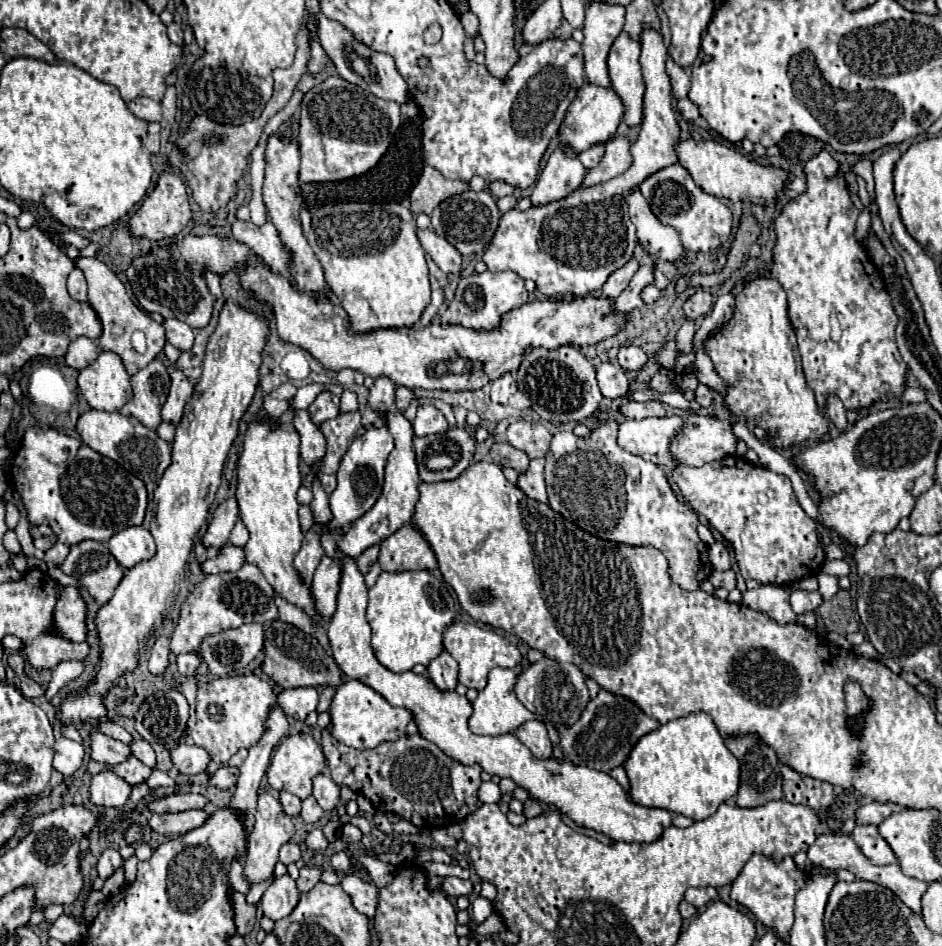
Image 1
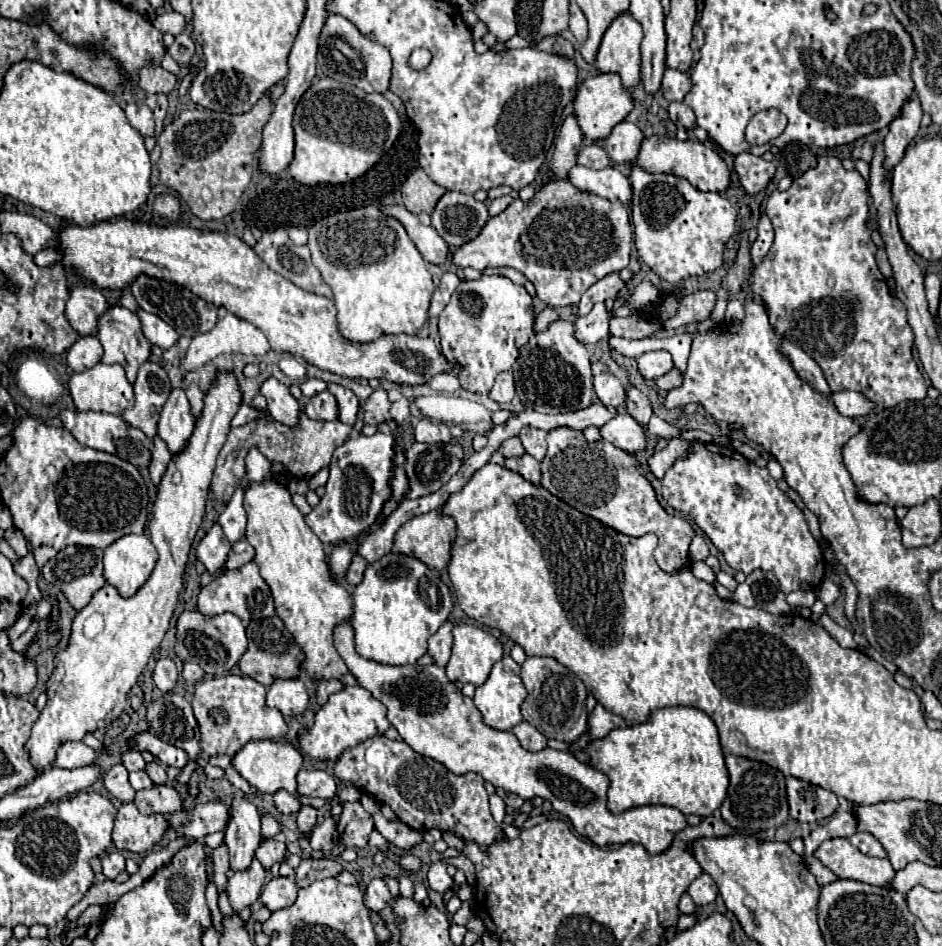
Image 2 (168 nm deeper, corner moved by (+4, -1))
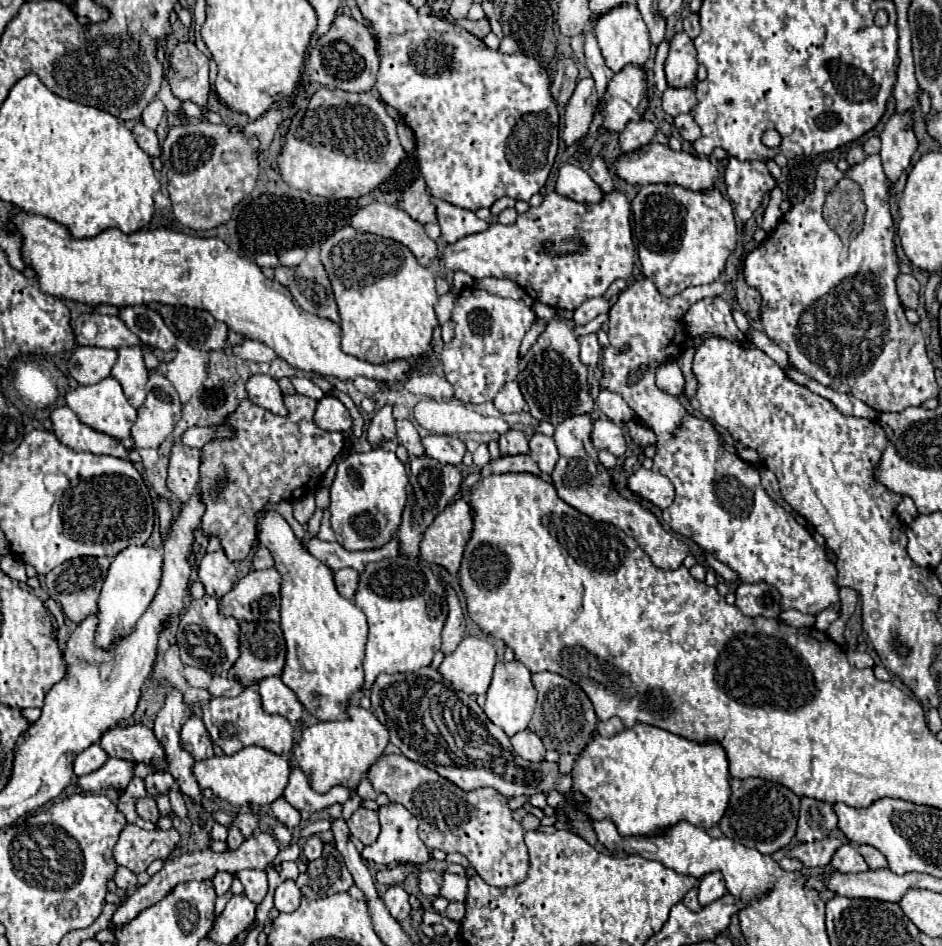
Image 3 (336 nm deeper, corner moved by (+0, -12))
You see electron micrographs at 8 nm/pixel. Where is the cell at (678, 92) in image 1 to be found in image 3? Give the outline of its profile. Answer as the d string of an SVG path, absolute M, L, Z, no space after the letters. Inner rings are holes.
M668 88L662 94L662 108L666 114L670 116L678 116L678 114L686 114L696 106L696 94L694 88Z

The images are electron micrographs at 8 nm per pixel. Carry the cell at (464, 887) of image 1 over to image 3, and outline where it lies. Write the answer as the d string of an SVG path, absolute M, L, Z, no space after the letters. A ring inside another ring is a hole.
M434 870L418 872L418 888L422 890L422 894L438 896L440 894L440 886L442 886L442 878L440 878L438 872L434 872Z

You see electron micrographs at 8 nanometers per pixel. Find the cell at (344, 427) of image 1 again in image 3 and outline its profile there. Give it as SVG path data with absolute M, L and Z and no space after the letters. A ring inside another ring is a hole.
M284 392L288 414L278 416L250 400L242 400L226 418L226 426L234 430L234 436L214 438L202 446L198 492L206 510L200 530L204 536L220 540L230 562L244 560L250 554L260 510L266 504L314 494L324 472L344 448L342 432L326 432L314 424L316 402L302 394Z

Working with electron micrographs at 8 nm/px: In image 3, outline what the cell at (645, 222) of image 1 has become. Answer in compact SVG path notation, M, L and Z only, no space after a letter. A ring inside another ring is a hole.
M564 164L560 168L558 180L556 180L556 192L560 196L566 196L574 202L600 202L602 200L602 192L600 188L596 188L596 182L588 176L588 172L580 166L574 164Z

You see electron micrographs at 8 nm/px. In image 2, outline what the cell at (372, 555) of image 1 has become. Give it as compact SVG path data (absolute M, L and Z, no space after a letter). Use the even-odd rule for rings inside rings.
M354 555L352 557L352 563L348 567L348 573L346 573L346 583L354 585L354 587L360 585L360 581L364 579L366 567L368 567L368 561L364 557L360 557L360 555Z

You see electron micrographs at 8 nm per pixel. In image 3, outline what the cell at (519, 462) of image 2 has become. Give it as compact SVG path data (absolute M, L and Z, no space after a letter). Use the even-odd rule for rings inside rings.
M530 454L500 456L496 460L490 460L488 468L490 468L492 474L504 474L504 472L532 472L532 474L540 474L540 468L530 458Z

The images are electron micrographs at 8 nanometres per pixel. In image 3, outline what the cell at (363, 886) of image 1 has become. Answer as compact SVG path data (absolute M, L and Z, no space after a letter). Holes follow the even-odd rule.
M390 886L386 890L386 894L382 896L388 912L398 920L402 922L408 914L410 914L410 902L408 902L408 892L402 888L402 886Z

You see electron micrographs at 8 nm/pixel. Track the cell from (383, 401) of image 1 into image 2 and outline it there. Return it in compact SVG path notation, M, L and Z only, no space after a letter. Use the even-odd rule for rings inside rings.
M380 387L364 403L364 421L372 425L380 425L390 419L388 411L390 411L390 401L386 397L386 391Z

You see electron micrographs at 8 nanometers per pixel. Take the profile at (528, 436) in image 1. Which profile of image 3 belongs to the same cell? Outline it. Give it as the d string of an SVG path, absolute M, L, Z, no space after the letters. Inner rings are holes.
M536 432L530 438L530 456L536 460L536 464L544 474L550 474L558 462L558 450L554 440L550 436Z

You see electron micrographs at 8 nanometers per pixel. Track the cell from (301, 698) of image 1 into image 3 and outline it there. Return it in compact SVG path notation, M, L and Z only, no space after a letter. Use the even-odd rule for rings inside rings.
M268 676L258 682L258 694L262 696L262 708L268 714L280 714L290 720L290 724L296 724L304 712L300 708L300 702L296 696L292 696L292 690L278 678Z

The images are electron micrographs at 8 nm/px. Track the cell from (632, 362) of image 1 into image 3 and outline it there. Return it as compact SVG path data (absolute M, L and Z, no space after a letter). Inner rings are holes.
M668 362L658 368L656 372L656 386L672 396L680 396L684 392L684 376L676 362Z

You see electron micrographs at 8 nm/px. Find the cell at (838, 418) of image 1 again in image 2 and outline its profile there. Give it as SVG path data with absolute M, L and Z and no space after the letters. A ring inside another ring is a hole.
M782 339L782 353L792 361L792 367L796 369L796 373L802 381L806 381L820 395L832 397L832 389L828 387L822 369L818 367L818 363L812 357L808 357L802 349L792 345L788 339Z

